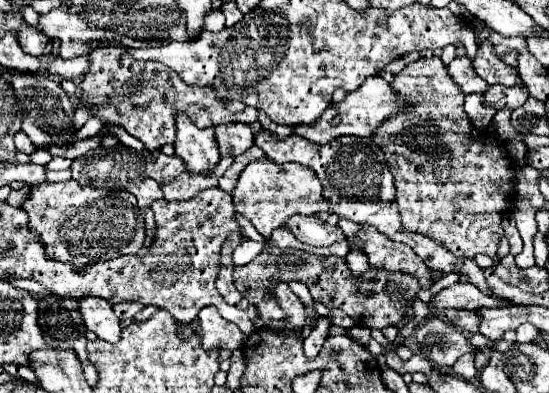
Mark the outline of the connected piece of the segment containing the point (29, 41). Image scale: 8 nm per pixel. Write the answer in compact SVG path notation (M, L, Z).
M26 24L22 26L22 32L16 34L16 40L28 54L34 54L34 56L40 56L46 48L46 42L48 42L48 38L42 36L42 32L38 32L36 28L26 26Z

